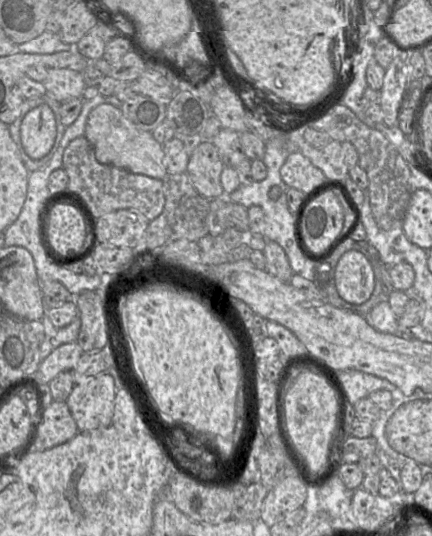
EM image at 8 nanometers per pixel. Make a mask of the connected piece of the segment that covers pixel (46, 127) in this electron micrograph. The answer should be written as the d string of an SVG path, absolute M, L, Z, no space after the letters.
M39 105L26 113L20 127L20 139L31 159L40 160L48 155L56 135L57 123L49 105Z

